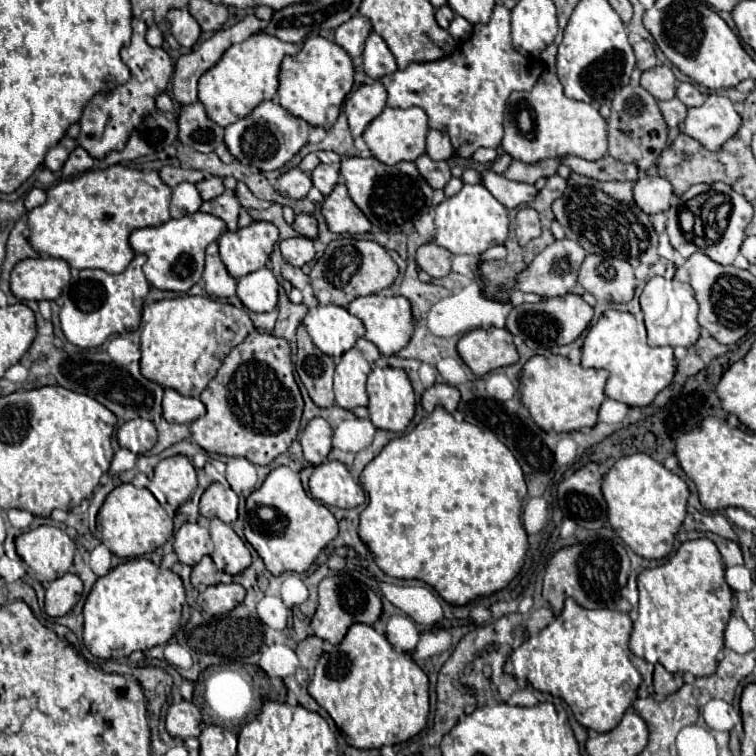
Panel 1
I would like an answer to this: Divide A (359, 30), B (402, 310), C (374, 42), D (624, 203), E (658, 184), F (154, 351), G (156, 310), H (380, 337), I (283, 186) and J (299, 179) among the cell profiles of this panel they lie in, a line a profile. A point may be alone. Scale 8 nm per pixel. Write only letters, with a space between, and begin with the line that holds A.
A
B H
C
D
E
F G
I J

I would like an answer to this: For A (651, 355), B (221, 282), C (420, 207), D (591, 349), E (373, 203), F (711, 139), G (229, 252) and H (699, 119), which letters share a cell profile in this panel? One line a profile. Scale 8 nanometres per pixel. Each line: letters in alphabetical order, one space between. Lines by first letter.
A D
B
C E
F H
G

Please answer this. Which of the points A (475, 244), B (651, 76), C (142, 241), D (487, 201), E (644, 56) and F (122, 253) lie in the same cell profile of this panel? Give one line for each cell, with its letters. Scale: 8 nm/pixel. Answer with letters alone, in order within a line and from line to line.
A D
B
C
E
F

